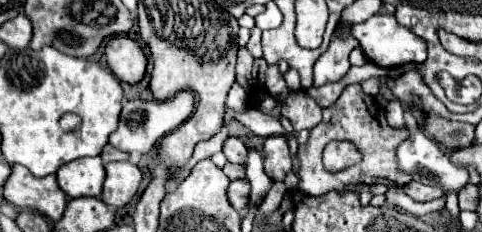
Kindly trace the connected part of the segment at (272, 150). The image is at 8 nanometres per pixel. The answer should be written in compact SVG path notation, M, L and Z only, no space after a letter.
M284 135L269 137L265 141L263 151L265 151L265 159L263 159L265 173L273 181L283 181L285 175L291 171L291 153L287 147L287 139Z

